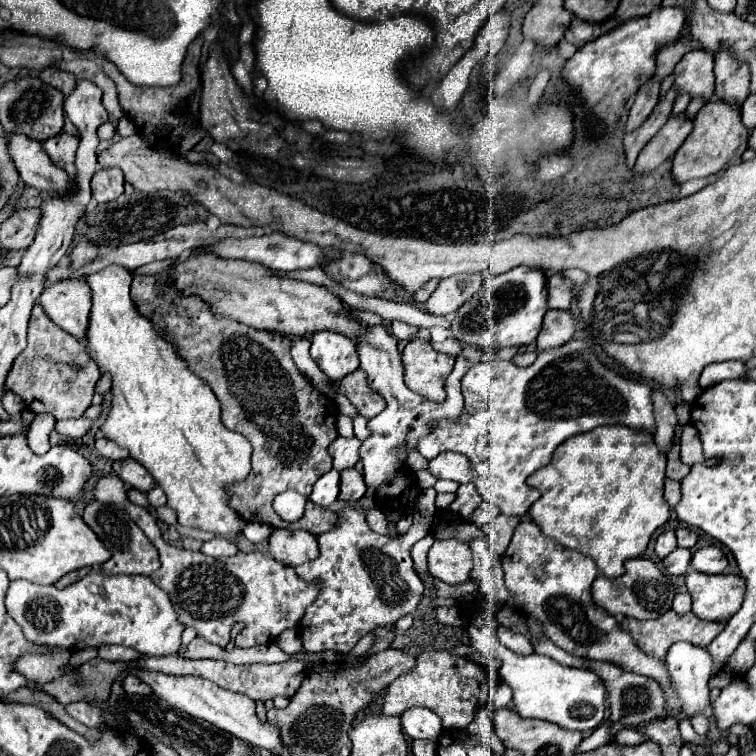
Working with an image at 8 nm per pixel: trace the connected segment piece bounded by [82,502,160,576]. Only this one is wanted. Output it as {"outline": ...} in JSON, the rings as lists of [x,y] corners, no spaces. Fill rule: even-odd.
{"outline":[[[90,502],[84,508],[82,518],[96,532],[96,536],[104,542],[104,546],[112,552],[110,560],[106,560],[100,566],[102,574],[106,574],[106,576],[110,576],[110,574],[144,574],[144,576],[148,576],[160,568],[156,548],[150,544],[150,540],[144,536],[144,532],[140,532],[140,528],[136,524],[132,524],[132,518],[124,510],[112,508],[110,504]]]}

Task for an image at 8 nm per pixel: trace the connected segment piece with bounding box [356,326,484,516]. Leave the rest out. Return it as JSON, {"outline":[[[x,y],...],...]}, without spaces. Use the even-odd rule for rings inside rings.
{"outline":[[[368,326],[368,332],[358,340],[358,354],[360,354],[360,368],[368,374],[368,384],[384,398],[386,410],[380,412],[376,418],[368,422],[370,436],[360,446],[360,458],[364,462],[364,476],[368,488],[374,492],[376,500],[382,504],[380,508],[386,512],[400,512],[412,514],[418,512],[418,498],[420,486],[416,476],[406,466],[408,452],[414,450],[420,438],[428,436],[428,420],[458,420],[460,412],[464,410],[462,400],[461,380],[464,374],[482,360],[484,352],[478,346],[462,342],[462,352],[456,356],[453,370],[444,383],[446,399],[444,402],[430,402],[424,396],[412,392],[404,382],[404,364],[398,352],[396,338],[386,332],[384,326]]]}

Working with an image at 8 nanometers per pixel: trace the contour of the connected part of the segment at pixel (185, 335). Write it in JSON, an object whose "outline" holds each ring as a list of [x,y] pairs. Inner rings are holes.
{"outline":[[[132,274],[132,300],[138,306],[138,310],[144,316],[150,316],[158,328],[166,332],[166,336],[176,342],[180,356],[188,362],[190,370],[198,374],[202,380],[206,380],[212,386],[212,392],[220,400],[222,406],[222,422],[228,430],[238,432],[248,438],[252,444],[252,472],[248,474],[248,480],[244,484],[236,484],[232,488],[232,500],[230,504],[238,510],[238,514],[246,518],[256,518],[248,522],[264,522],[274,528],[292,528],[292,530],[308,530],[312,534],[324,534],[332,530],[338,524],[338,512],[332,512],[324,506],[312,504],[312,500],[306,502],[306,512],[300,520],[286,522],[282,520],[276,510],[272,508],[274,498],[280,492],[296,490],[304,494],[306,498],[312,494],[314,482],[332,468],[332,456],[328,454],[328,444],[338,436],[336,432],[336,404],[322,392],[318,392],[310,380],[300,374],[296,368],[292,356],[290,356],[290,344],[292,340],[288,336],[276,334],[276,332],[264,332],[250,328],[246,324],[240,324],[232,318],[218,316],[208,302],[204,302],[200,296],[186,296],[182,292],[176,292],[172,286],[172,280],[168,274],[154,274],[154,276],[140,276]]]}

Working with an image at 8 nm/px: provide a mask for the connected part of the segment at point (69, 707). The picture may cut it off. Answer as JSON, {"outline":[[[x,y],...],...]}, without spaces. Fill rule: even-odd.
{"outline":[[[80,700],[80,702],[70,702],[70,704],[66,704],[64,708],[66,708],[66,712],[68,712],[72,718],[76,718],[78,722],[82,722],[82,724],[86,724],[86,726],[90,726],[90,728],[100,728],[100,726],[106,724],[106,722],[102,720],[102,716],[100,716],[100,710],[94,708],[94,706],[90,706],[90,704],[84,702],[84,700]]]}

